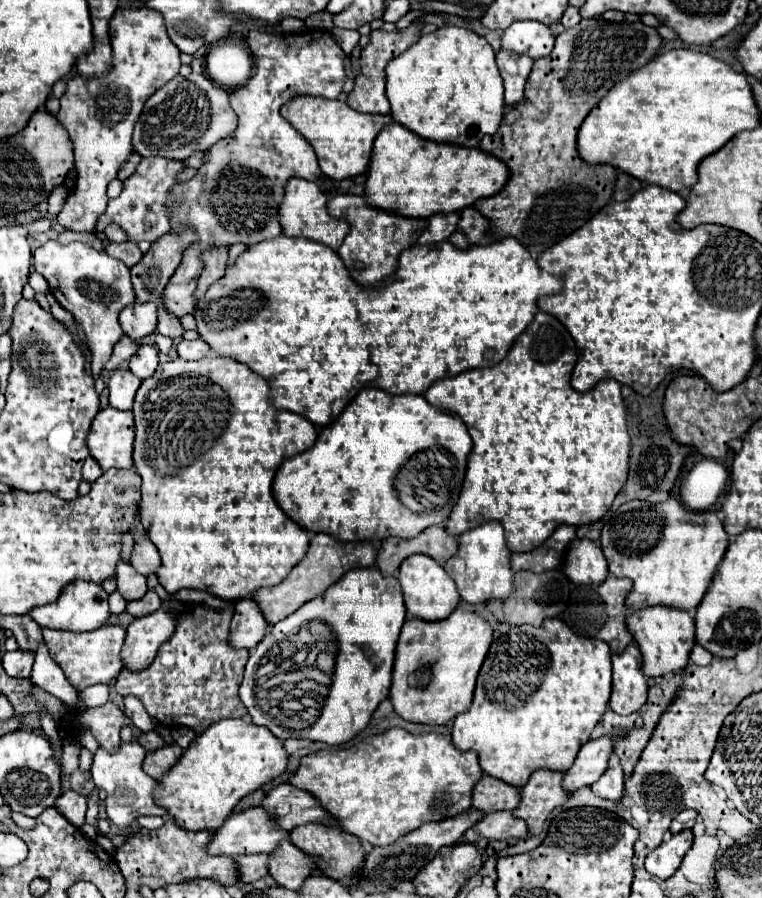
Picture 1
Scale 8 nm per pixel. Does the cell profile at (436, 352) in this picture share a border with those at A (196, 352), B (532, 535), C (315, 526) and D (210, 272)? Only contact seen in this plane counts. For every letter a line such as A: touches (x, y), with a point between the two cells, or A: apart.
A: touches (208, 345)
B: touches (486, 366)
C: touches (364, 388)
D: touches (211, 285)

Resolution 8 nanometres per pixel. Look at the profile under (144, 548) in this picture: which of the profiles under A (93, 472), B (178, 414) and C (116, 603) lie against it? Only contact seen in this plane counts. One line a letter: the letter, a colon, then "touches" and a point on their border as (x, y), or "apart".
A: apart
B: touches (155, 548)
C: apart

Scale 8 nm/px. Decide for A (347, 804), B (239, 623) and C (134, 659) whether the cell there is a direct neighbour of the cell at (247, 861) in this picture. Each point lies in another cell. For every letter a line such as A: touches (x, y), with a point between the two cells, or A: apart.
A: apart
B: apart
C: apart

